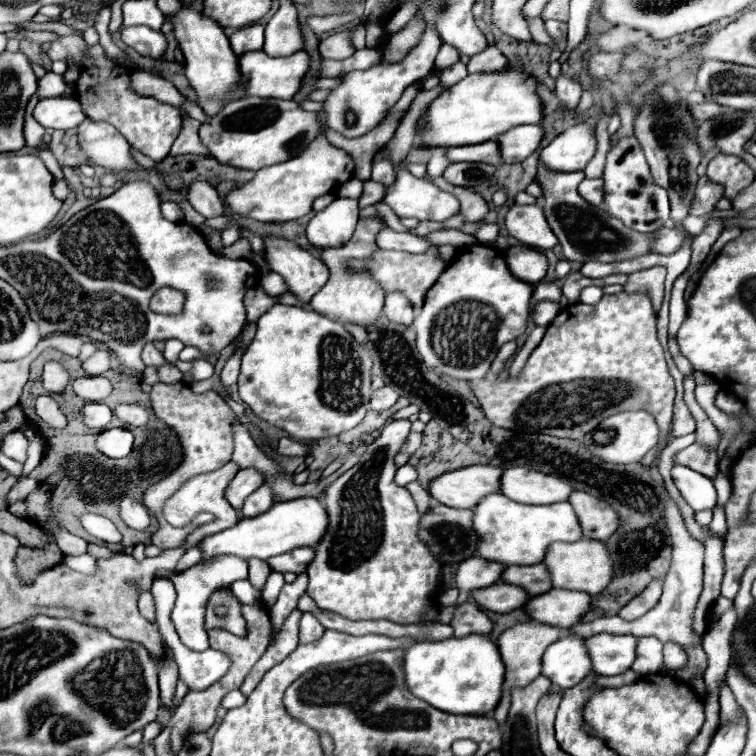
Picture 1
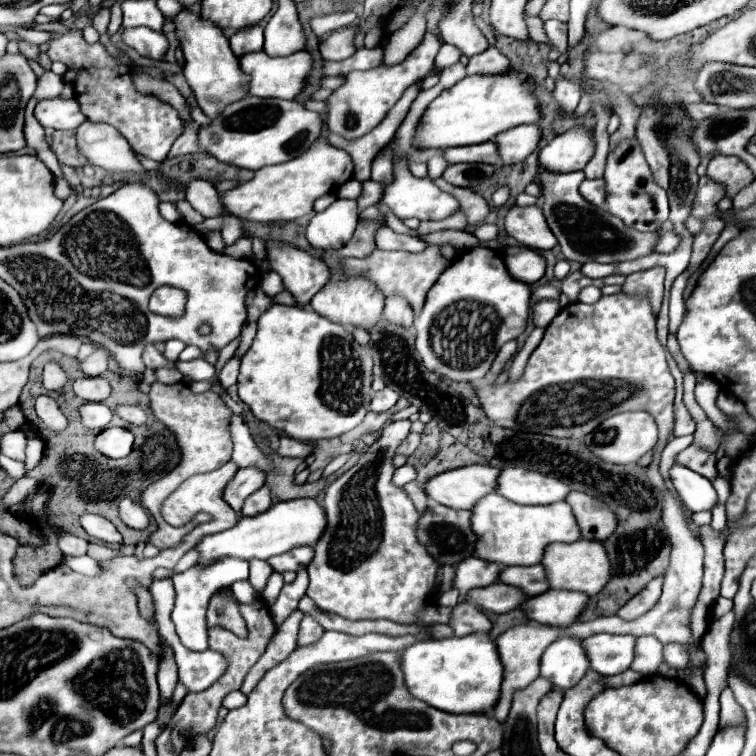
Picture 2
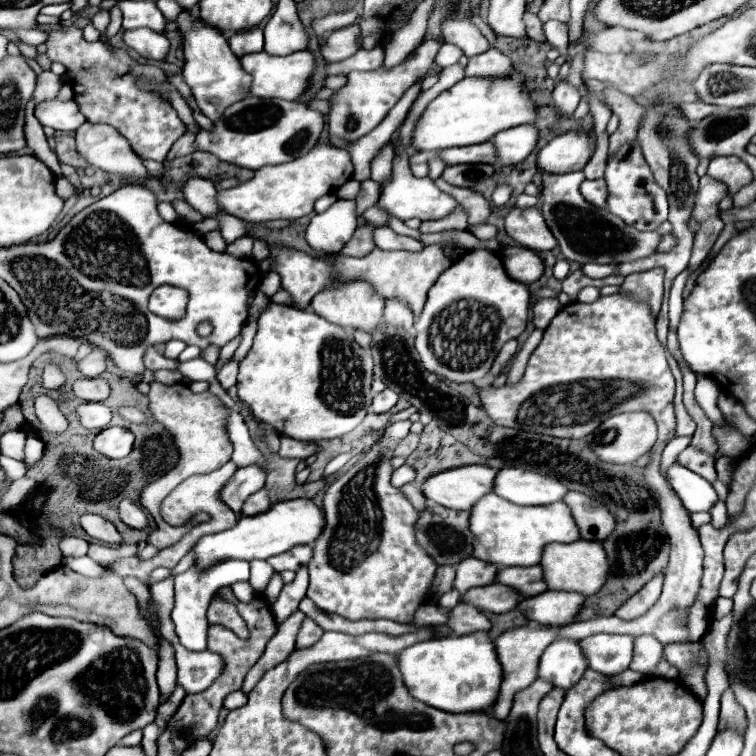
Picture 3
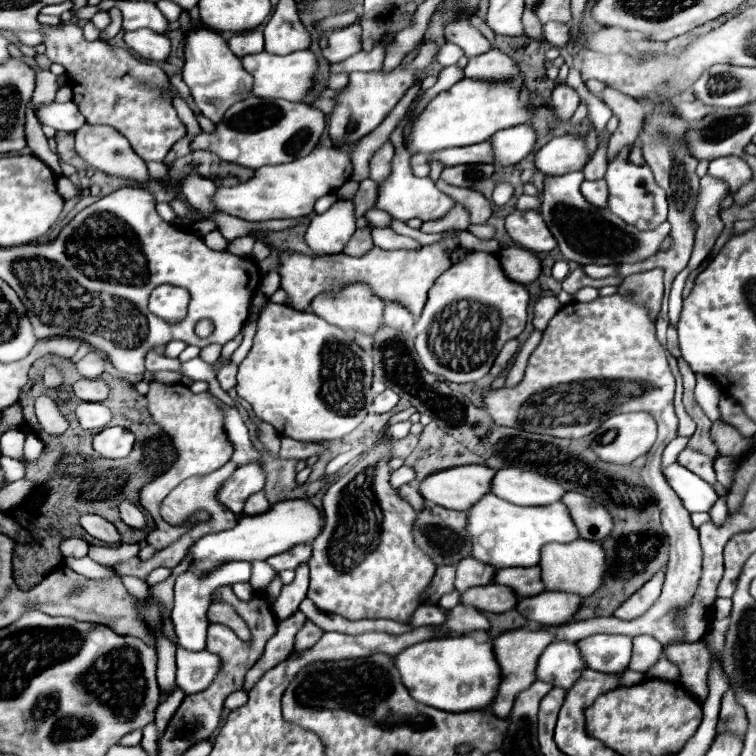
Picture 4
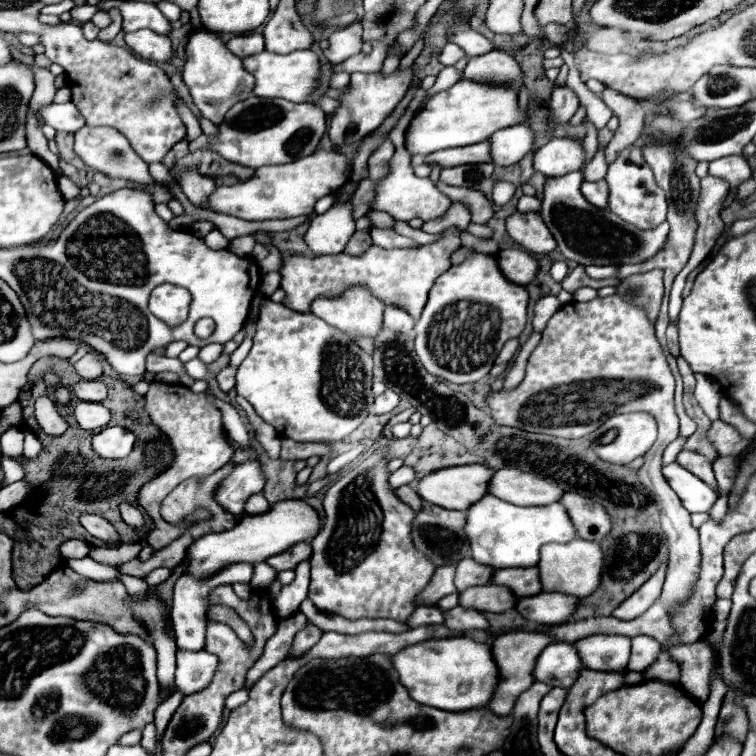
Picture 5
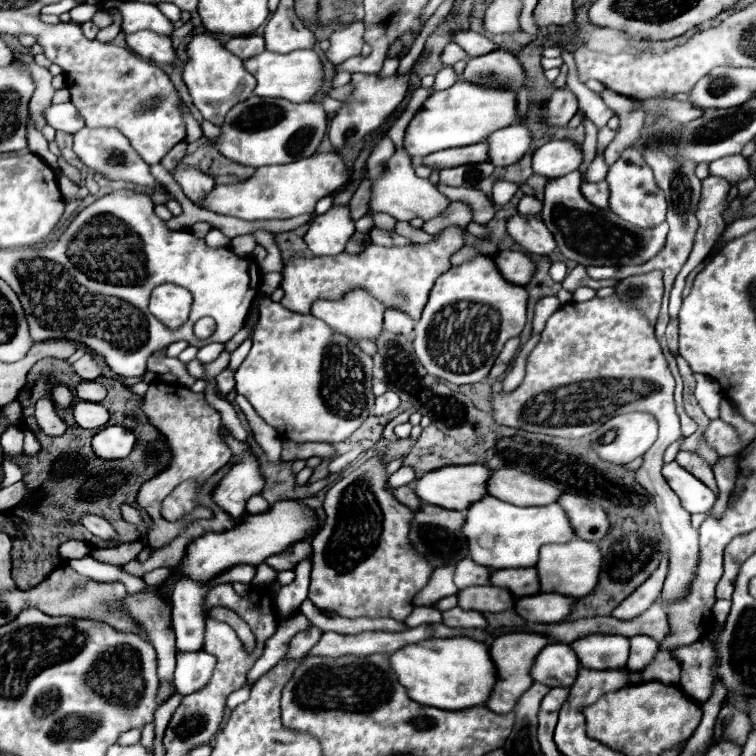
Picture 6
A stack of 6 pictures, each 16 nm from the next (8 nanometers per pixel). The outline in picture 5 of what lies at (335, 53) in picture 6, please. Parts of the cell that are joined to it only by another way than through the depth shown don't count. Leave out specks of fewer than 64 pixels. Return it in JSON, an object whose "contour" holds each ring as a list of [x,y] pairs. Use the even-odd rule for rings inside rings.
{"contour":[[[354,22],[352,26],[346,26],[342,32],[330,34],[328,42],[330,46],[324,50],[324,56],[328,58],[328,62],[340,64],[362,50],[362,26]]]}

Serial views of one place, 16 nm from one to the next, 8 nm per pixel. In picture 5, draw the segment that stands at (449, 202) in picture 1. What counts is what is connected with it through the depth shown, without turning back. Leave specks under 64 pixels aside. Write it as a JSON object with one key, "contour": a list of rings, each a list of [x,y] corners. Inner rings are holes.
{"contour":[[[416,91],[414,98],[410,102],[406,112],[397,122],[396,126],[389,134],[389,138],[393,143],[398,143],[398,149],[395,150],[392,160],[390,160],[390,172],[386,178],[382,178],[380,182],[376,182],[376,198],[374,198],[374,204],[372,208],[374,210],[384,210],[388,212],[392,218],[396,220],[412,220],[412,218],[422,218],[422,220],[434,220],[434,218],[440,218],[448,212],[448,208],[454,204],[446,194],[442,194],[434,182],[430,178],[418,178],[414,172],[412,172],[412,166],[410,166],[410,152],[406,152],[404,148],[405,129],[408,123],[414,116],[416,108],[420,105],[420,102],[424,100],[426,91]]]}

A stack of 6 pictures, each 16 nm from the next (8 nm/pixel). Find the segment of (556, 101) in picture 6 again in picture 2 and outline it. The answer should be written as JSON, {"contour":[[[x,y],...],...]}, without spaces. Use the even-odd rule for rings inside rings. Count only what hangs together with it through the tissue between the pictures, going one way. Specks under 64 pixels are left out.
{"contour":[[[566,76],[558,78],[556,80],[556,90],[554,90],[554,96],[560,104],[560,108],[564,112],[574,112],[578,102],[580,102],[580,96],[582,96],[582,88],[574,82],[570,82]]]}

